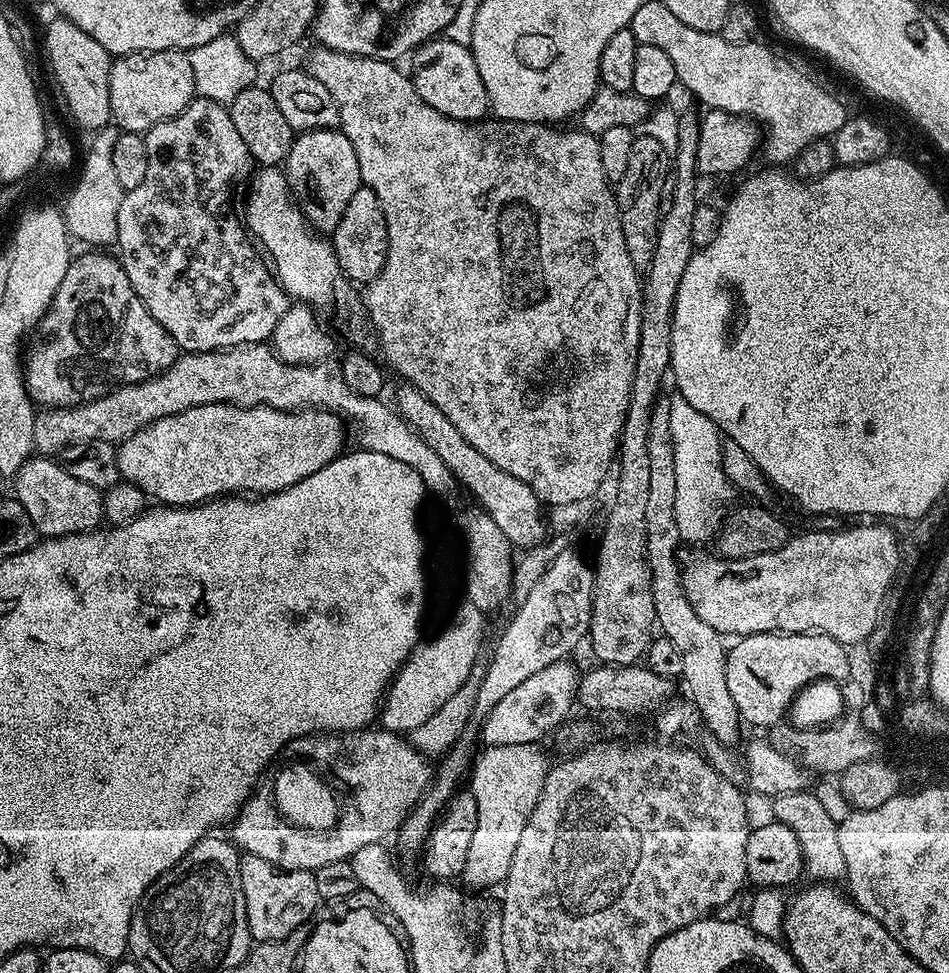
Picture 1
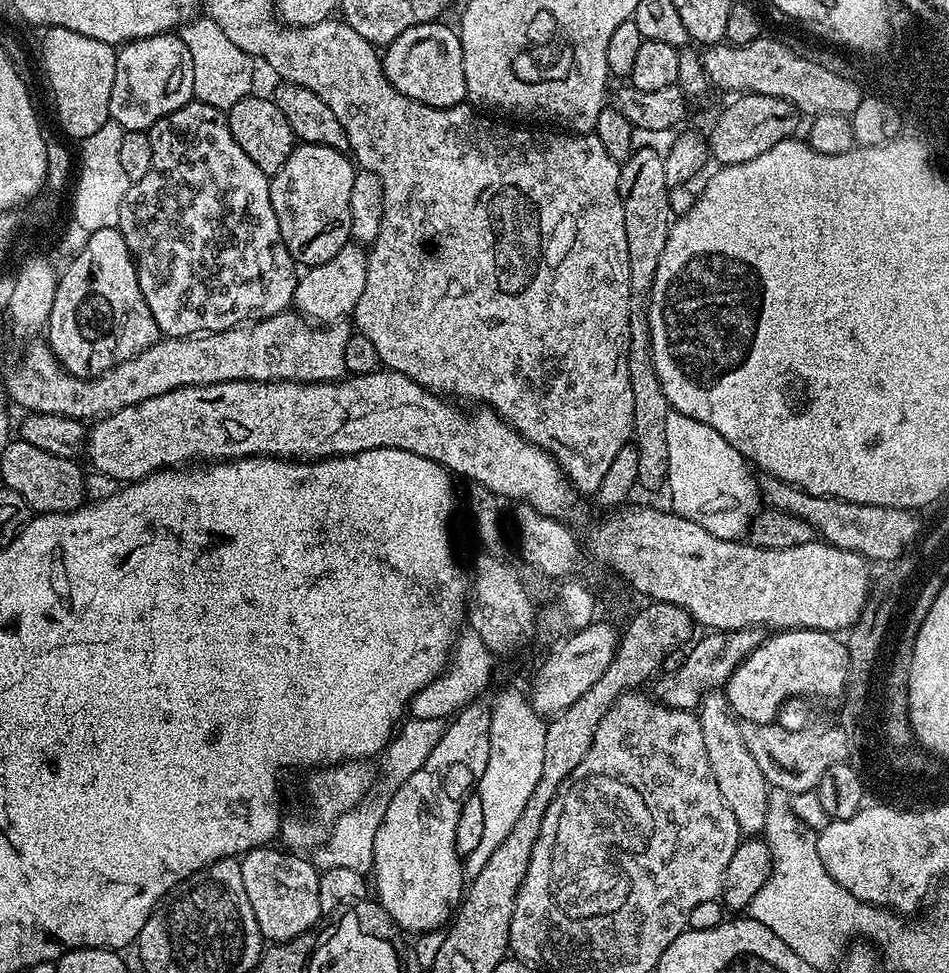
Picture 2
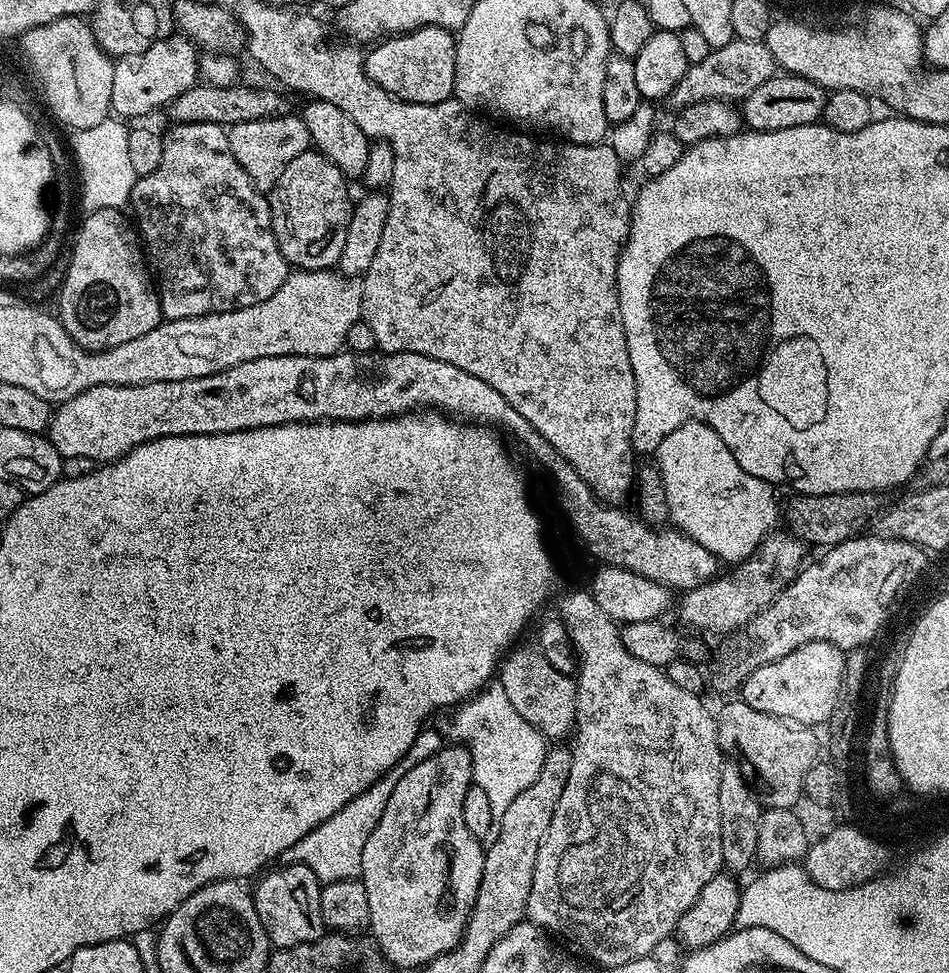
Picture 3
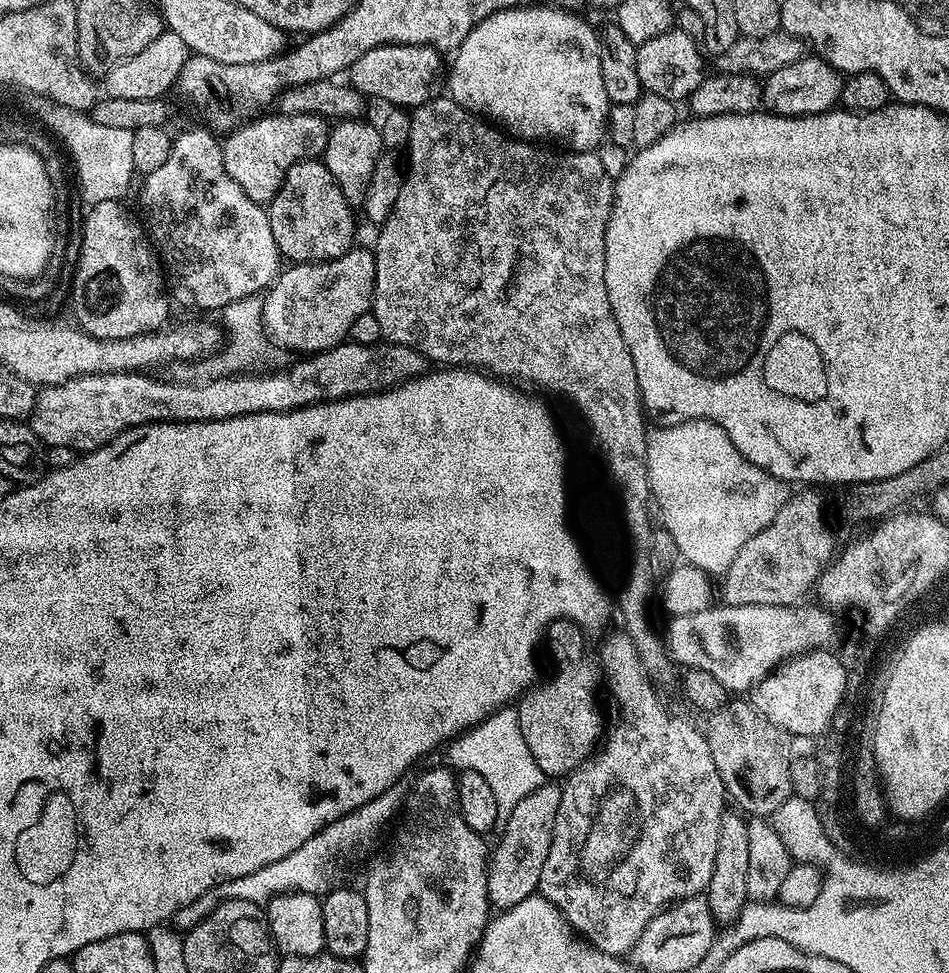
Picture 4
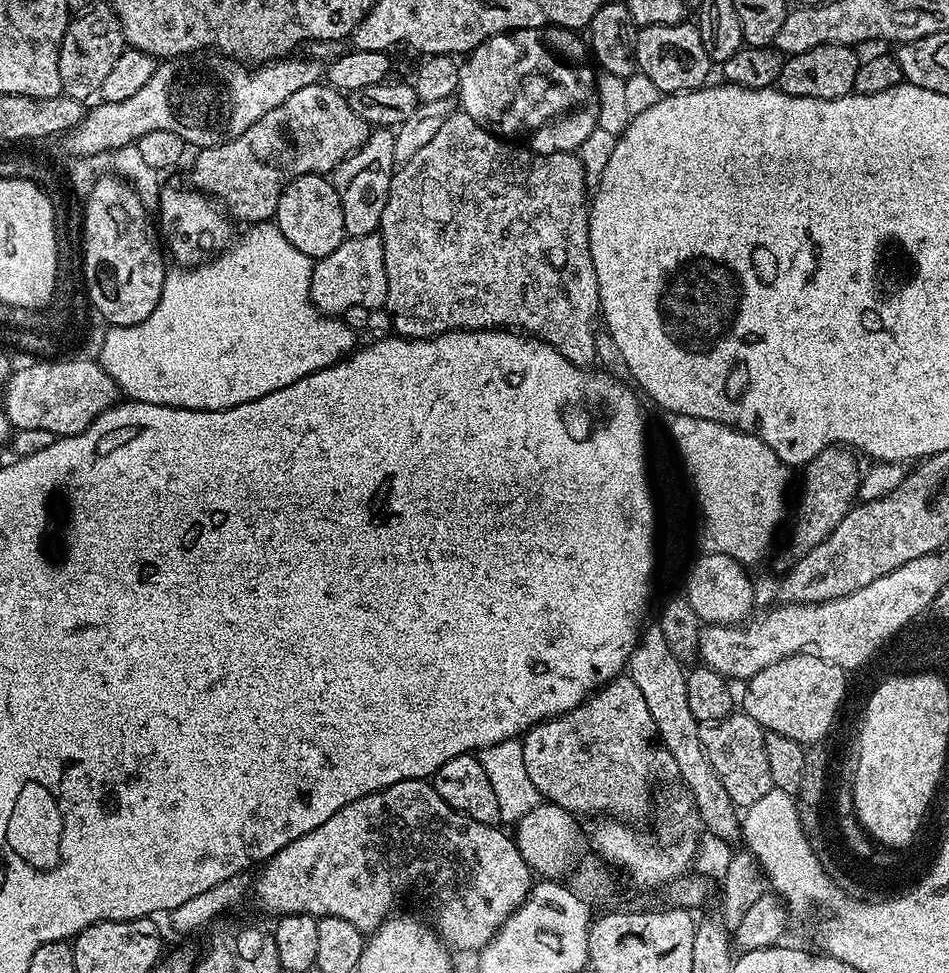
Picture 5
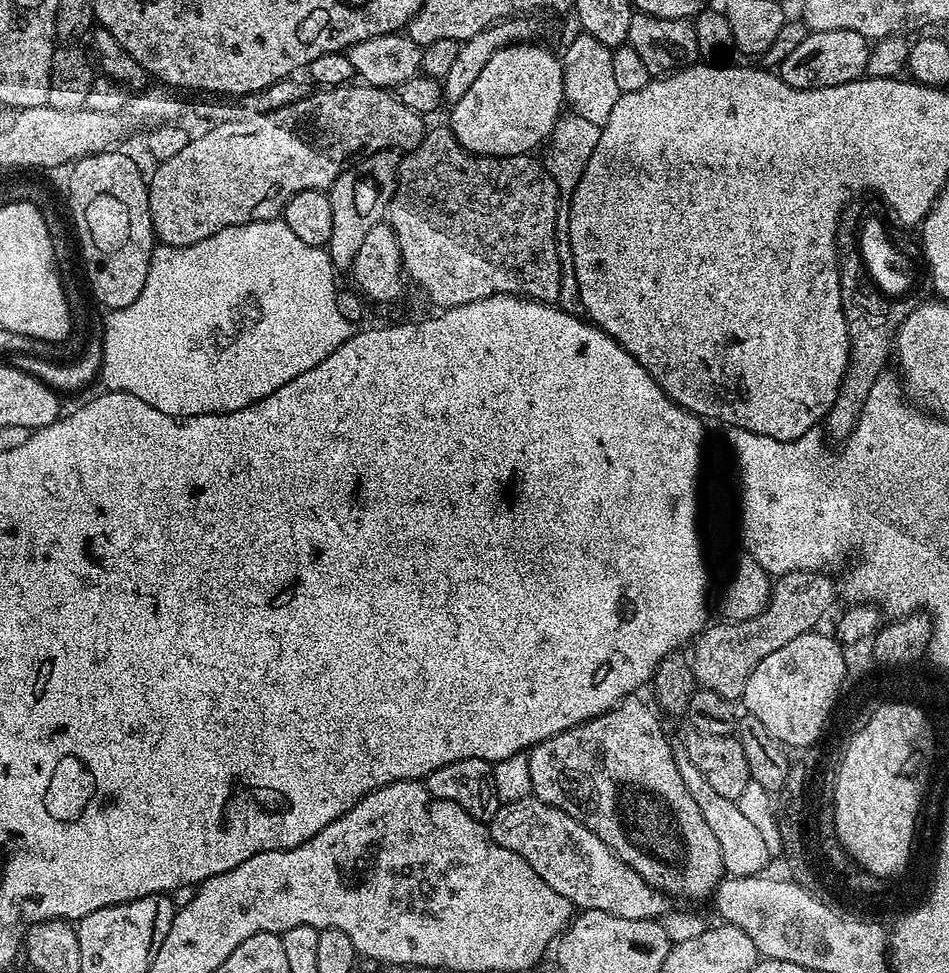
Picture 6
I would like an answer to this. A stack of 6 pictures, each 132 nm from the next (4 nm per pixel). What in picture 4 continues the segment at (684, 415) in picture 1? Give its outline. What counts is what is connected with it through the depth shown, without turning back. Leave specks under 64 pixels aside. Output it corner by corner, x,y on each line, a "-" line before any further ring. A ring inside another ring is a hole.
691,420
681,424
666,424
653,427
653,429
648,432
646,466
648,467
648,491
651,499
653,501
656,499
656,504
660,507
660,520
664,523
669,538
676,543
676,548
680,551
679,559
683,563
693,564
695,568
709,574
723,574
732,565
734,558
738,558
738,550
742,550
742,546
746,546
746,542
750,542
750,538
754,538
754,534
758,534
758,530
766,530
766,526
770,526
770,522
774,522
774,514
778,514
778,510
782,510
782,506
789,498
789,481
779,480
770,475
768,469
759,468
754,462
748,460
736,449
734,442
730,442
726,430
722,430
722,426
718,426
709,420

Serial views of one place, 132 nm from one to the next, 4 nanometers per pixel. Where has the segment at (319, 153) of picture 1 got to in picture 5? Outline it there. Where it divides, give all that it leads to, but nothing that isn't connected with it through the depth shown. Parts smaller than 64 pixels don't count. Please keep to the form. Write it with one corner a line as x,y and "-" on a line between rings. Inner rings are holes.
306,174
289,182
282,190
282,194
276,203
274,223
278,230
282,230
282,234
286,234
286,242
290,242
290,246
302,250
302,254
306,254
314,262
324,256
334,254
334,250
338,250
338,246
346,239
340,199
331,179
324,174
318,176

